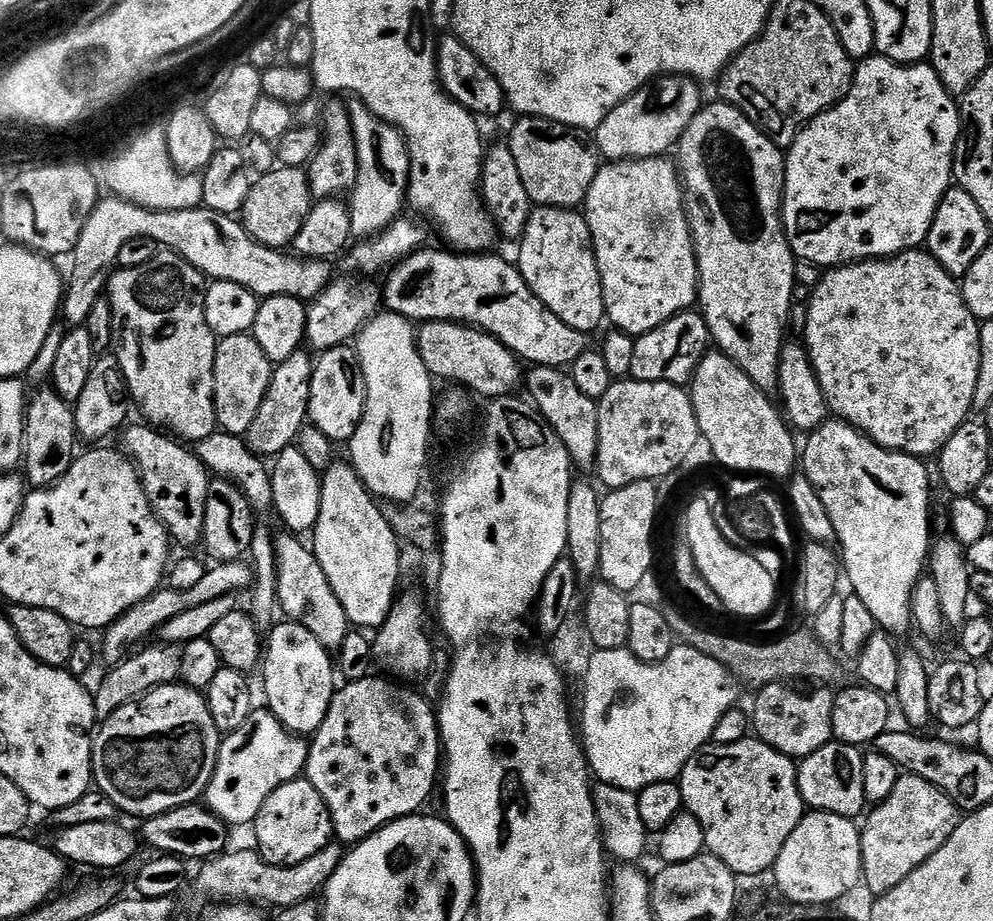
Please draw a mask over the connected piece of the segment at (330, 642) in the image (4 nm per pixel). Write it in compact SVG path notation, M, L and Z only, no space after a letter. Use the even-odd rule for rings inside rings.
M282 532L282 535L279 533L275 537L277 607L287 621L305 626L329 652L339 651L350 631L346 612L331 589L317 556L311 547L305 543L303 545L299 540L297 535L289 532Z

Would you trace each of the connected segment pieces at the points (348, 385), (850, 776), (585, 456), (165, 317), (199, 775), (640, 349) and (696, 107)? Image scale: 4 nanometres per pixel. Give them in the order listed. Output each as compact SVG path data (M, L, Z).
M341 346L319 353L310 382L308 419L311 427L322 430L322 434L326 434L328 440L347 442L358 430L365 406L366 378L362 374L362 366L360 359L356 357L355 347Z
M833 742L822 746L822 750L814 750L814 754L803 757L799 761L796 769L796 777L798 778L798 790L802 794L805 805L809 809L818 812L829 812L830 814L838 814L849 818L859 817L859 812L863 813L866 808L864 799L864 783L862 782L862 762L864 761L864 752L857 745L841 744Z
M539 366L527 373L526 388L528 384L527 399L531 401L537 412L552 427L554 434L566 446L573 465L577 469L591 469L596 463L598 450L598 410L597 401L586 398L578 386L574 386L574 378L567 371L559 368L542 368Z
M167 250L153 255L150 262L137 268L113 271L106 285L106 299L112 304L114 355L124 376L126 391L135 403L136 400L140 403L149 425L167 430L184 442L210 438L218 428L214 406L214 358L218 337L206 322L205 291L204 273Z
M179 682L167 684L154 689L152 692L147 692L138 700L131 700L130 703L118 710L114 710L114 714L110 714L110 718L99 725L92 741L92 779L98 791L106 794L106 798L110 798L110 802L114 802L114 806L123 815L125 812L128 816L147 818L158 814L166 814L170 810L181 808L184 804L195 804L203 797L205 790L208 789L210 778L216 769L216 756L220 752L221 739L222 734L214 726L214 718L210 718L207 699L195 688L188 688Z
M696 310L680 312L662 326L650 330L636 340L634 359L630 361L631 379L687 385L708 351L710 351L710 337L704 317Z
M662 76L648 81L594 130L594 147L605 161L645 160L664 156L677 147L680 135L702 107L701 85L690 76Z

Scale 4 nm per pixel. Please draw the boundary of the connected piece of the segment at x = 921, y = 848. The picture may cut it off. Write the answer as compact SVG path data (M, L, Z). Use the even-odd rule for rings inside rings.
M901 775L898 786L890 790L890 798L875 805L867 813L868 821L860 828L862 846L862 883L870 886L875 897L885 896L898 886L922 862L926 862L954 834L958 823L958 809L938 786L926 778Z

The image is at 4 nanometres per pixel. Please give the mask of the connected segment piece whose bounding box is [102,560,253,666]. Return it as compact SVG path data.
M238 560L220 562L212 567L205 571L204 577L196 585L189 588L165 587L163 590L157 590L150 598L138 602L138 606L126 610L126 614L115 620L109 628L103 629L105 665L115 666L119 664L133 649L143 645L149 639L147 636L152 631L153 635L157 630L163 628L166 622L170 622L172 618L178 618L178 614L182 614L182 610L190 610L194 606L214 602L214 598L240 594L240 591L244 592L253 580L253 569L247 563Z

